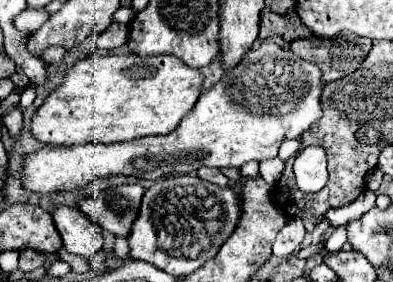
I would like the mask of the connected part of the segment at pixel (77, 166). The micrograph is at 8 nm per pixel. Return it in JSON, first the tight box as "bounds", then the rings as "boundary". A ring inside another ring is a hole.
{"bounds":[23,41,321,193],"boundary":[[[267,41],[251,49],[241,65],[227,71],[203,93],[173,133],[111,145],[49,145],[25,157],[23,183],[33,193],[53,193],[73,191],[117,173],[155,181],[167,175],[189,175],[203,165],[239,169],[247,161],[273,159],[285,139],[299,139],[303,131],[311,129],[321,119],[321,95],[321,69],[297,57],[289,47]]]}

